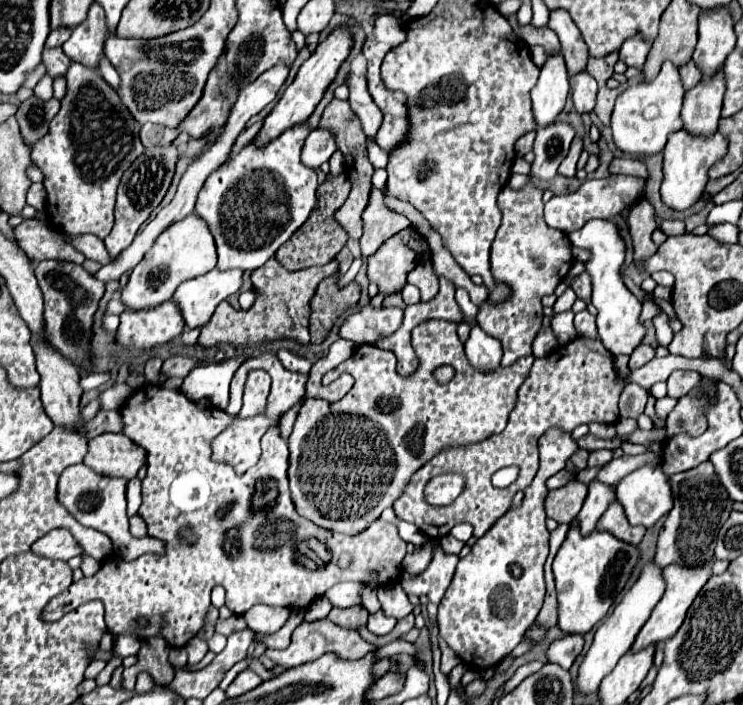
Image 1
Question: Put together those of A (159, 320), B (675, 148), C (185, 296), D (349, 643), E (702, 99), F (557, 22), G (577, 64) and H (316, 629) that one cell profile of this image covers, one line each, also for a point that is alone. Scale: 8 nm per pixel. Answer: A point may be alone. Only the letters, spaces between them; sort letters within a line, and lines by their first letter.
A
B
C
D H
E
F G

